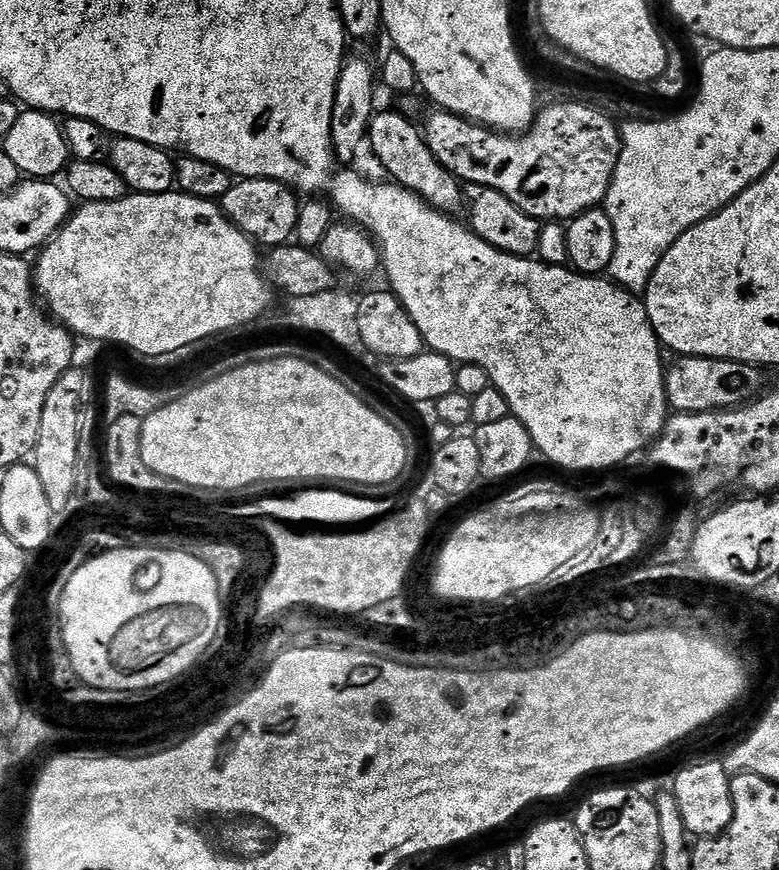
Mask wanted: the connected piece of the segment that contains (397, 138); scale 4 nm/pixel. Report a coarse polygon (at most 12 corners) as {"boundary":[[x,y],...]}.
{"boundary":[[377,111],[367,147],[400,187],[445,214],[462,184],[434,158],[424,133]]}

